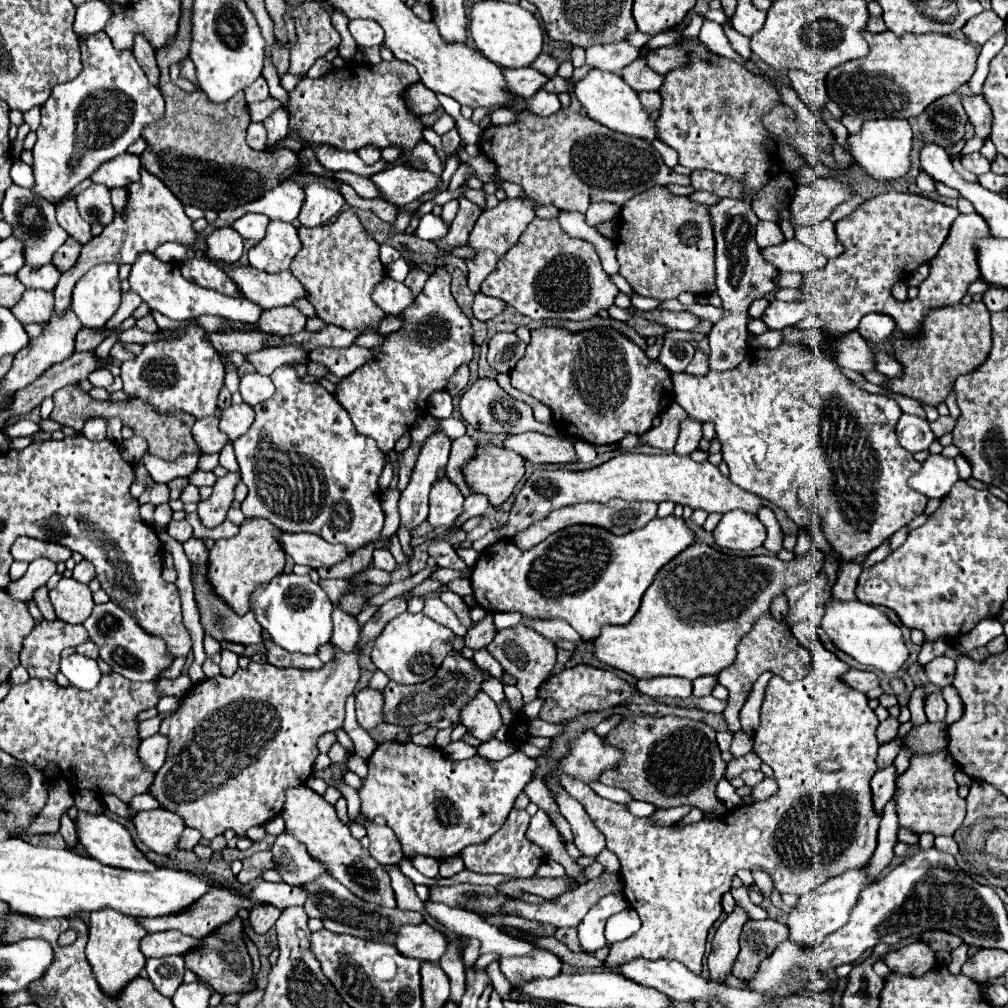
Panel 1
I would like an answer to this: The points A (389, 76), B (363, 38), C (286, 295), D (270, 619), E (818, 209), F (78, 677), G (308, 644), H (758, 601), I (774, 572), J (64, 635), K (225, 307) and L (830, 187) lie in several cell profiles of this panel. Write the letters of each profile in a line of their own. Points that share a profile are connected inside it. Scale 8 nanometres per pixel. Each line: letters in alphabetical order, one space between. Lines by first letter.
A
B
C
D G
E L
F
H I
J
K

